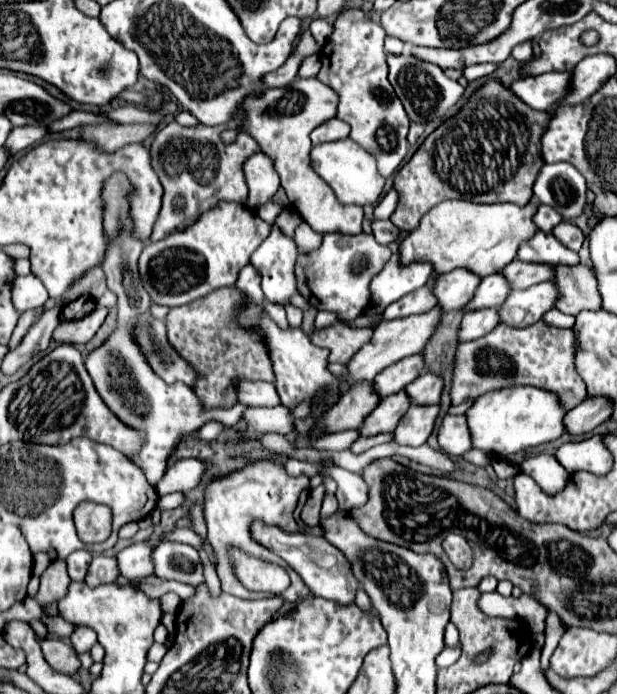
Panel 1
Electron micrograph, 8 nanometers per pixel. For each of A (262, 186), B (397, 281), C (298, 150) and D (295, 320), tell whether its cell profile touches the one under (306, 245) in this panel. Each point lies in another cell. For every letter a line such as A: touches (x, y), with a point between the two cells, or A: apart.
A: apart
B: apart
C: touches (312, 228)
D: apart

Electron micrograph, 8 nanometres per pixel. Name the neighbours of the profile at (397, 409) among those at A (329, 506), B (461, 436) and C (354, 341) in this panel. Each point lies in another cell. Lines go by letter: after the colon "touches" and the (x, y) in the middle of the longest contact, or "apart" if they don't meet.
A: apart
B: apart
C: apart

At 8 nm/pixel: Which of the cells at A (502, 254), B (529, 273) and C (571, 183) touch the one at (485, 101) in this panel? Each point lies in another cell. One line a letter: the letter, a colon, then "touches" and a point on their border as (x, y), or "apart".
A: touches (471, 202)
B: apart
C: touches (535, 181)

